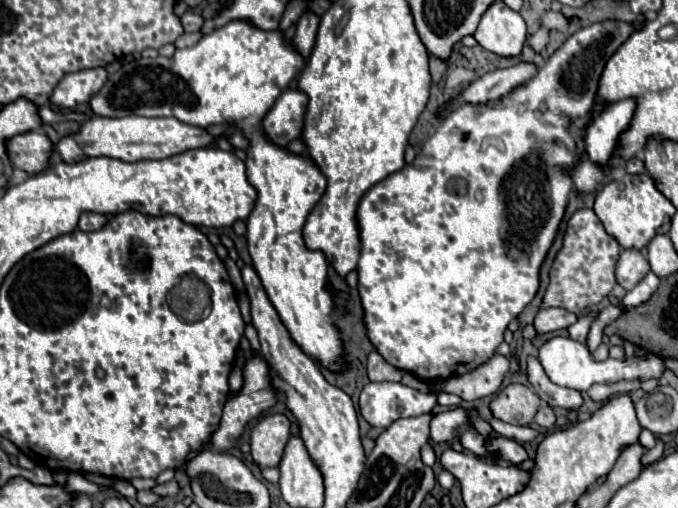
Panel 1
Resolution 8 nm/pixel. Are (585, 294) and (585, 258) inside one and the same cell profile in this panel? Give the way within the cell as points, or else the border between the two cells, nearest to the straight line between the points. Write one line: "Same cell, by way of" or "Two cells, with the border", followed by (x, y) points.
Same cell, by way of (594, 276)

